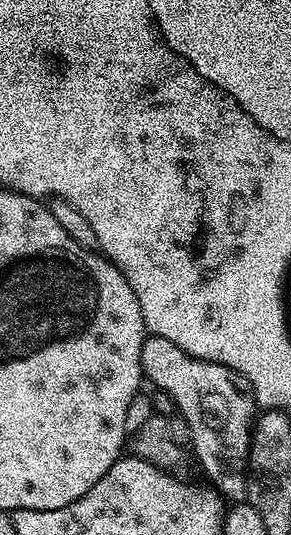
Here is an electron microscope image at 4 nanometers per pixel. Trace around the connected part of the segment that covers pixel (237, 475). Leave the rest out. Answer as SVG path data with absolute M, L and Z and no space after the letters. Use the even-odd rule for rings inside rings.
M148 334L141 345L141 369L148 384L151 382L157 390L164 391L183 410L195 455L207 474L206 482L224 500L246 500L248 455L257 418L255 394L249 381L225 365L201 361L173 345L173 341L152 334Z

